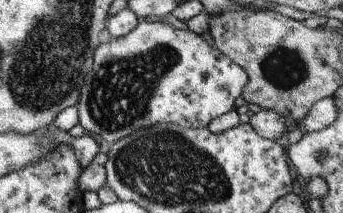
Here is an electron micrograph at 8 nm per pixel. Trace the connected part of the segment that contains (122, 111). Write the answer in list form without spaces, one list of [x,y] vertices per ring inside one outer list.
[[[143,22],[138,23],[127,35],[121,35],[117,39],[103,38],[99,45],[95,47],[92,53],[91,69],[87,71],[87,75],[83,77],[83,85],[79,89],[79,97],[75,104],[77,108],[78,123],[83,127],[85,133],[97,138],[99,141],[106,142],[108,145],[114,141],[133,133],[134,131],[143,129],[144,127],[151,127],[151,125],[160,123],[169,123],[169,125],[178,125],[185,128],[205,128],[210,121],[216,117],[231,111],[234,108],[234,101],[241,95],[245,82],[247,81],[247,74],[241,67],[235,65],[228,57],[225,57],[220,51],[217,51],[213,46],[207,45],[199,34],[195,34],[188,29],[174,30],[169,28],[163,22]]]

